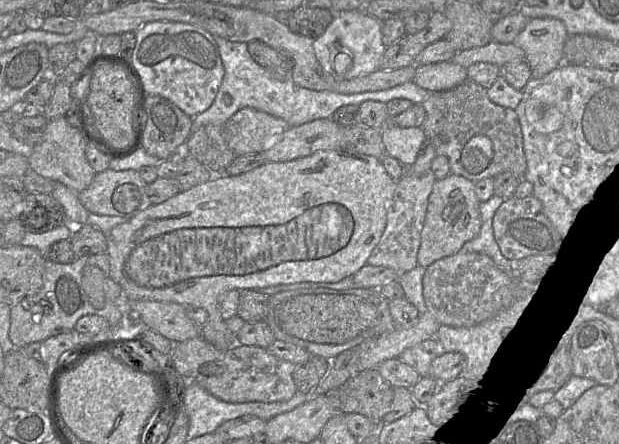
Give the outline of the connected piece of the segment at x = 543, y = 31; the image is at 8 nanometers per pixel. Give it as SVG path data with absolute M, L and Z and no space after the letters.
M534 18L527 21L514 44L524 50L531 78L540 79L562 65L568 38L564 23L556 18Z

